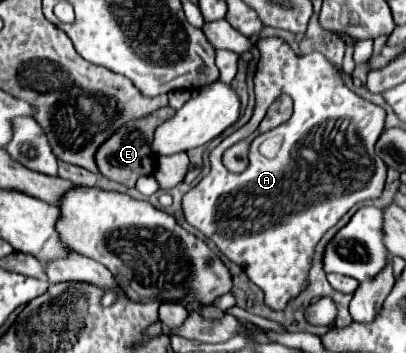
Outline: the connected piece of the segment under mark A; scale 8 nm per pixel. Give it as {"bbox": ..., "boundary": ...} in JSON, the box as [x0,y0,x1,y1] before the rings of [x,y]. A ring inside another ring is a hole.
{"bbox":[183,36,387,310],"boundary":[[[277,36],[259,38],[257,50],[259,50],[259,68],[253,78],[255,82],[253,116],[245,126],[235,130],[215,150],[211,150],[209,156],[211,172],[183,196],[183,212],[185,212],[185,220],[193,228],[205,234],[211,242],[215,242],[215,246],[231,262],[241,266],[243,272],[251,278],[251,282],[265,292],[267,306],[283,310],[291,298],[295,298],[299,292],[305,290],[313,248],[319,242],[319,238],[331,226],[335,226],[337,220],[351,206],[381,196],[385,186],[387,166],[375,154],[373,146],[381,136],[385,124],[385,110],[351,92],[341,82],[339,74],[333,70],[329,60],[319,52],[299,56],[291,50],[291,46],[285,40]],[[281,94],[293,98],[295,102],[293,116],[281,126],[277,126],[275,130],[259,134],[251,142],[249,168],[245,172],[241,174],[229,172],[221,162],[223,150],[227,150],[241,138],[253,134],[257,130],[257,120],[265,116],[267,106],[271,106],[271,102]]]}

